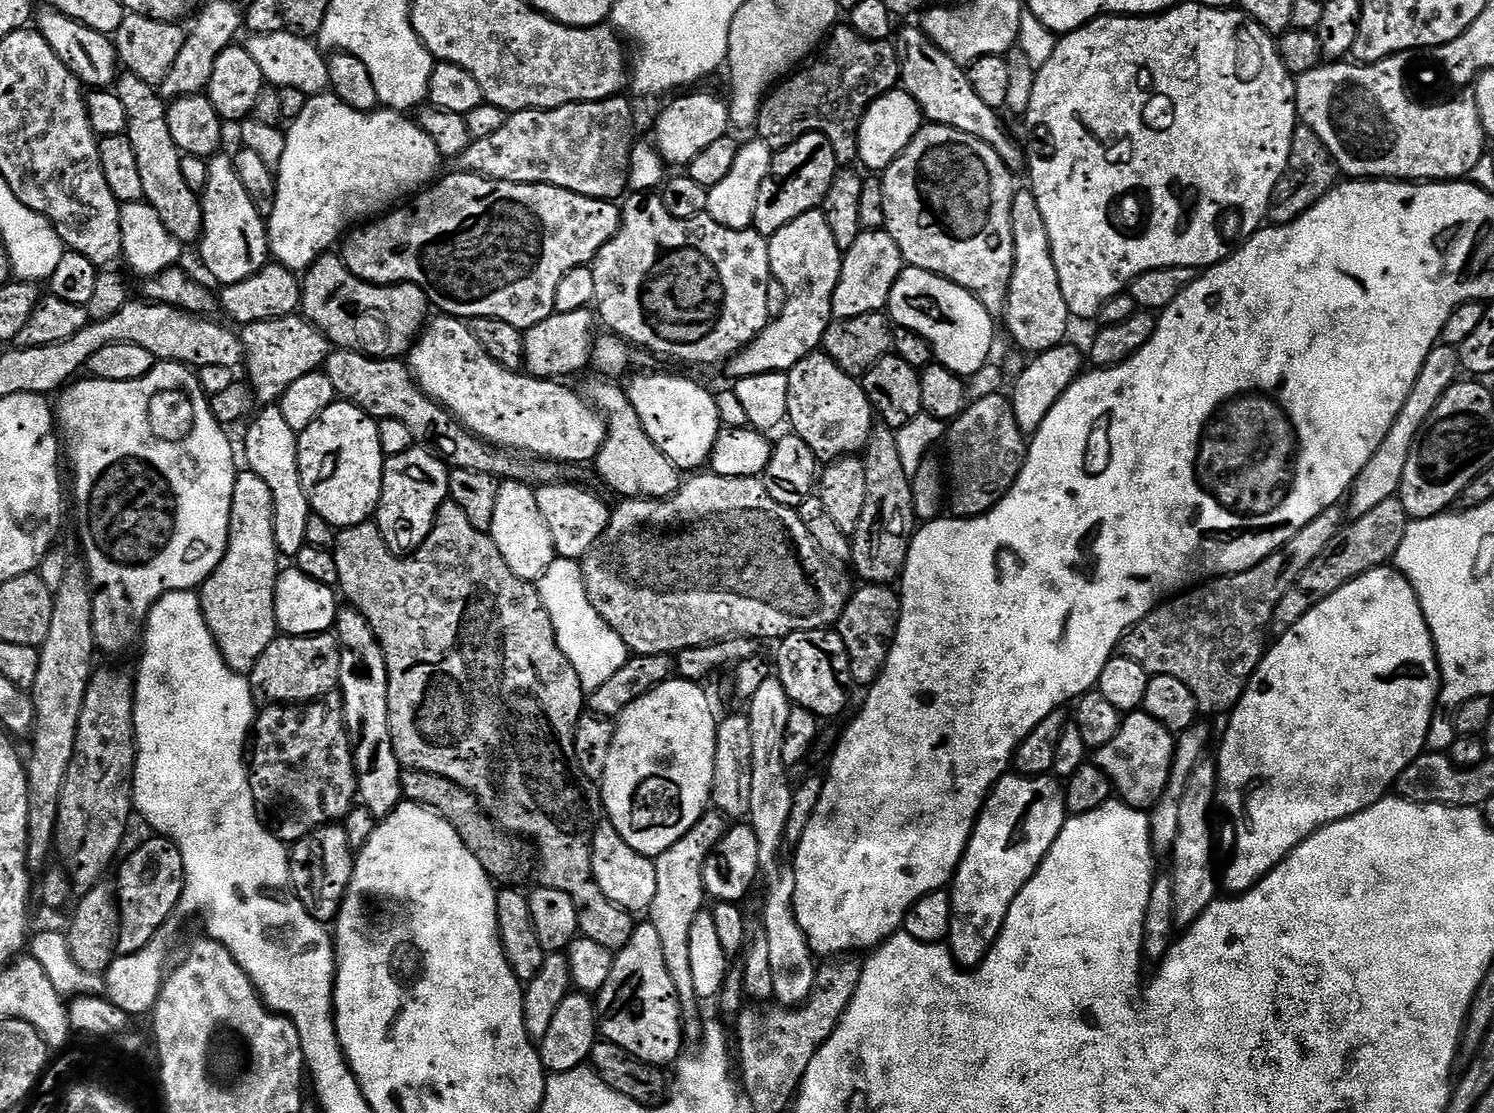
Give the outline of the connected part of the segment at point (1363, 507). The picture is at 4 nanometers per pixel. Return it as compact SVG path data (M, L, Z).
M1439 343L1426 354L1426 362L1422 362L1422 370L1418 374L1418 382L1414 382L1414 390L1410 390L1410 398L1402 402L1402 410L1398 410L1398 418L1394 418L1394 426L1390 426L1390 434L1382 438L1382 446L1374 450L1370 462L1362 466L1358 478L1352 483L1350 495L1346 500L1346 512L1352 520L1362 518L1362 514L1370 514L1374 506L1393 499L1402 486L1402 474L1406 474L1406 461L1410 458L1410 450L1430 414L1434 414L1434 406L1442 402L1446 390L1461 379L1460 353L1453 345Z

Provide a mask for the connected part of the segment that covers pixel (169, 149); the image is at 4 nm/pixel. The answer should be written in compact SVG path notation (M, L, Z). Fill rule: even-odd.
M127 70L117 75L114 91L118 98L122 98L122 106L126 109L126 135L130 146L134 146L134 158L138 158L138 175L142 178L144 200L154 206L154 210L158 210L162 226L166 226L166 230L174 234L179 244L195 245L199 241L202 228L201 197L192 192L190 186L186 186L186 178L182 178L182 153L174 138L170 138L168 104L165 97L161 96L153 85L142 82L142 78Z

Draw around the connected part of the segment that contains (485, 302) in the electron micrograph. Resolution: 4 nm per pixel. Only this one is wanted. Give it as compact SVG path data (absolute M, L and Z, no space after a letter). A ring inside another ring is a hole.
M455 171L449 176L441 175L435 183L423 189L415 198L393 207L379 218L373 218L353 227L342 240L342 245L344 244L342 259L345 266L355 276L371 284L413 284L418 286L427 294L429 305L433 309L449 316L467 318L469 321L478 318L494 318L502 322L510 322L510 326L521 330L538 326L538 322L550 318L556 311L558 282L562 282L562 278L566 278L566 274L570 274L570 270L591 265L593 258L598 254L598 250L602 250L602 246L606 246L606 242L610 242L610 238L614 238L614 234L618 234L621 205L610 200L586 198L582 194L562 190L553 184L502 182L501 180L491 180L488 176L480 176L477 172Z

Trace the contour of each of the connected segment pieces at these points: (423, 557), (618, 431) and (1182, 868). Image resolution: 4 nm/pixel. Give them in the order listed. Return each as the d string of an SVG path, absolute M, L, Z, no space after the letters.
M451 502L444 503L438 510L434 526L430 534L422 542L422 546L411 554L400 555L389 550L380 533L380 526L375 522L365 522L358 526L341 528L336 533L336 543L331 549L334 562L338 562L340 582L339 591L349 605L366 618L372 633L380 644L382 654L388 667L388 725L390 738L396 751L396 757L405 769L417 768L419 772L429 772L445 776L450 782L467 788L476 798L477 804L497 826L506 832L519 833L523 839L531 842L538 857L539 883L545 888L562 890L562 894L570 894L574 906L578 910L580 923L579 935L585 940L598 942L598 946L606 946L613 954L620 951L630 942L630 934L634 934L637 921L633 913L620 908L602 894L592 869L592 834L596 830L602 816L602 792L593 781L588 780L578 770L578 762L574 758L574 730L576 723L586 712L586 693L574 666L562 654L556 641L556 631L550 622L550 614L546 614L546 606L540 597L540 589L533 581L518 578L510 566L506 566L506 558L502 558L498 546L487 532L474 530L470 526L470 518L458 510Z
M592 374L582 387L584 399L603 416L608 426L608 433L594 461L596 472L610 491L617 492L617 497L665 500L679 490L681 469L676 468L674 462L670 462L670 458L658 450L658 446L654 446L650 434L646 434L638 418L638 410L634 410L634 402L630 402L627 391L616 384L619 383L615 379Z
M1205 758L1194 766L1194 770L1186 782L1186 790L1182 794L1178 806L1178 838L1170 853L1170 859L1172 859L1170 875L1174 886L1174 918L1176 927L1180 930L1190 927L1218 899L1218 872L1212 869L1212 803L1215 805L1217 800L1216 766L1211 759Z

